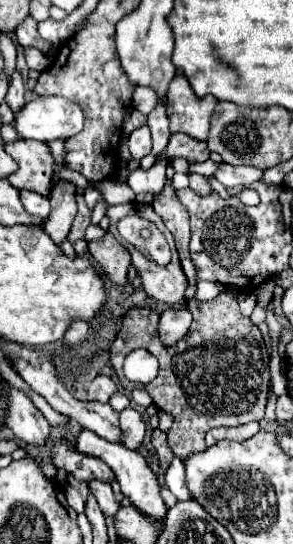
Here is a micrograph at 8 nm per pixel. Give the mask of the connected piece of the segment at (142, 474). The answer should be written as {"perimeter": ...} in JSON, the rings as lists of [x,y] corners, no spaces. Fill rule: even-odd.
{"perimeter":[[[83,429],[81,435],[77,437],[77,443],[75,443],[77,449],[81,449],[83,453],[87,455],[93,455],[93,457],[99,457],[103,459],[115,473],[119,485],[121,485],[121,493],[131,501],[133,507],[137,507],[139,513],[147,515],[149,519],[153,521],[163,521],[165,515],[167,515],[167,507],[163,503],[163,497],[161,497],[161,487],[157,483],[157,477],[155,473],[151,471],[149,463],[139,455],[139,453],[129,453],[129,449],[125,449],[121,443],[111,443],[111,441],[105,441],[101,439],[99,435],[95,435],[93,431],[89,429]]]}

